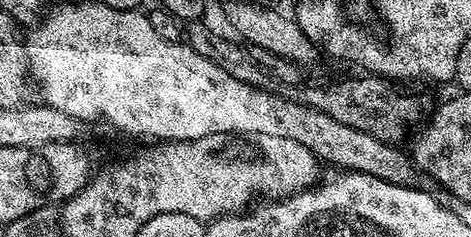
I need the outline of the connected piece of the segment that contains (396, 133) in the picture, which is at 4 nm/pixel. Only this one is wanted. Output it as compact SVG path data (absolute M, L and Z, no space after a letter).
M196 20L186 25L186 43L192 46L198 55L211 60L213 64L217 64L219 68L229 73L229 76L236 77L242 83L249 83L251 86L260 87L271 93L279 93L283 98L293 99L307 107L315 107L318 111L325 112L326 115L340 121L341 124L357 128L358 131L368 132L369 135L382 142L402 143L402 138L407 133L410 135L424 121L422 100L414 98L411 94L402 94L395 87L398 85L392 84L378 75L363 74L359 76L361 78L349 78L325 86L313 86L310 82L304 82L299 86L283 85L266 70L256 65L254 57L238 41L235 43L231 39L225 38L205 23L206 21Z

